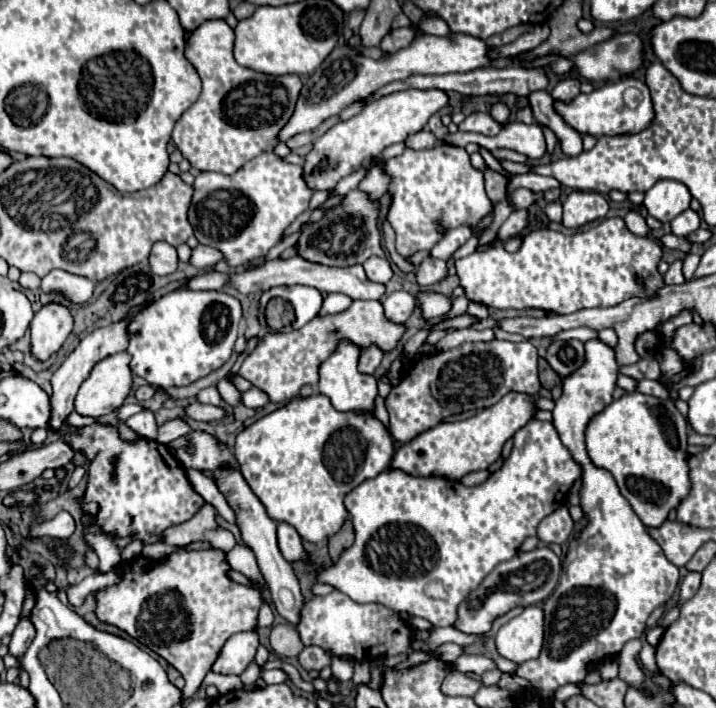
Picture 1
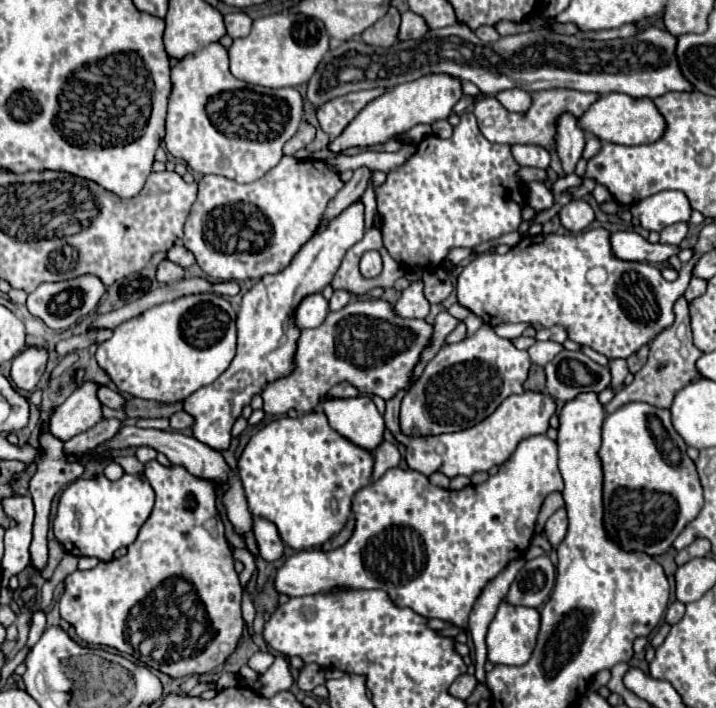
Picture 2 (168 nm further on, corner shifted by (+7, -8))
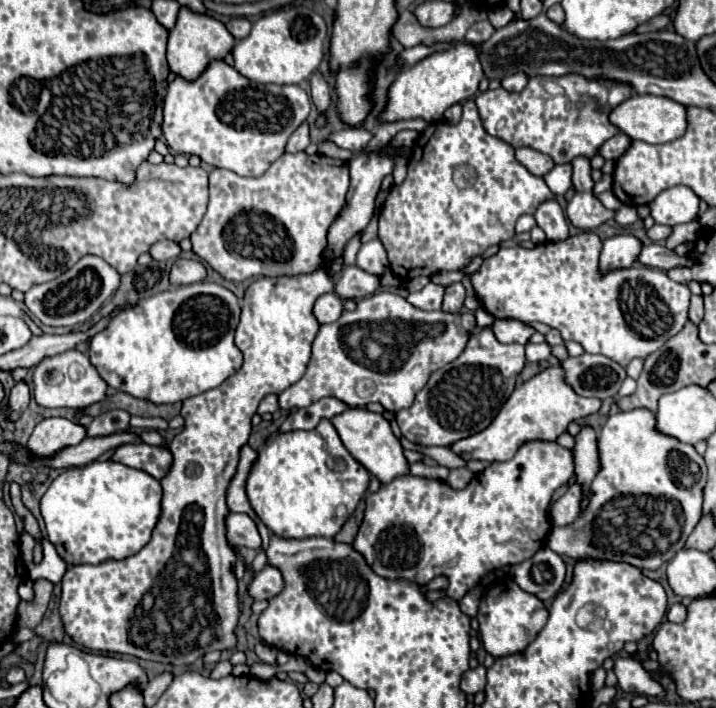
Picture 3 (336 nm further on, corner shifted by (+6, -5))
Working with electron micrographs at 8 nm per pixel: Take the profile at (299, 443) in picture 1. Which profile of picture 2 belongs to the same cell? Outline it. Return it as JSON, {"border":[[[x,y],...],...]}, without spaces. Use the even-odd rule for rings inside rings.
{"border":[[[322,410],[270,422],[250,438],[238,458],[250,512],[274,522],[284,544],[294,550],[320,546],[344,528],[352,496],[370,482],[372,468],[374,456],[332,430]]]}

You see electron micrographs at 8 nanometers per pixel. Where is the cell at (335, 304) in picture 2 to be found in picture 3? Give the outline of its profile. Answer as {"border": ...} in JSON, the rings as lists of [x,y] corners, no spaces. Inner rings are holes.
{"border":[[[349,265],[339,281],[335,283],[335,293],[341,299],[363,299],[373,295],[377,289],[381,289],[381,277],[371,275],[357,265]]]}

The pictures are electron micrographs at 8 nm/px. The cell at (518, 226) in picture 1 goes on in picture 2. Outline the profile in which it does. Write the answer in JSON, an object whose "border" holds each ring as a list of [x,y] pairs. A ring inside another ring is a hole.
{"border":[[[472,112],[462,114],[452,138],[442,140],[434,134],[424,138],[416,152],[402,166],[386,172],[384,184],[374,190],[378,212],[384,220],[382,240],[388,254],[402,268],[410,268],[408,264],[418,264],[420,268],[434,270],[444,262],[448,250],[454,246],[476,248],[484,242],[492,242],[504,234],[516,232],[522,224],[520,212],[524,206],[524,186],[516,178],[516,170],[518,164],[510,154],[510,146],[488,142],[478,130]]]}

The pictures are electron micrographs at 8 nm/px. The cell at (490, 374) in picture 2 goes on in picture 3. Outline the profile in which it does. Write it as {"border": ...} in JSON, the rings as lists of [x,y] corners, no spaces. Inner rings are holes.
{"border":[[[491,327],[473,335],[465,351],[443,369],[435,371],[427,385],[417,393],[415,403],[395,413],[397,425],[411,443],[453,445],[459,439],[481,433],[497,417],[503,403],[515,389],[517,375],[525,365],[525,347],[519,343],[499,343]]]}

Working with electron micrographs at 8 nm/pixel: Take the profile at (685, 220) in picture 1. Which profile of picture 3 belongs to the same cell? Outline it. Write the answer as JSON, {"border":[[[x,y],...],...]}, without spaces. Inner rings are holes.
{"border":[[[653,225],[651,229],[647,229],[647,237],[653,241],[653,243],[659,243],[659,241],[665,241],[671,233],[671,227],[667,225]]]}

